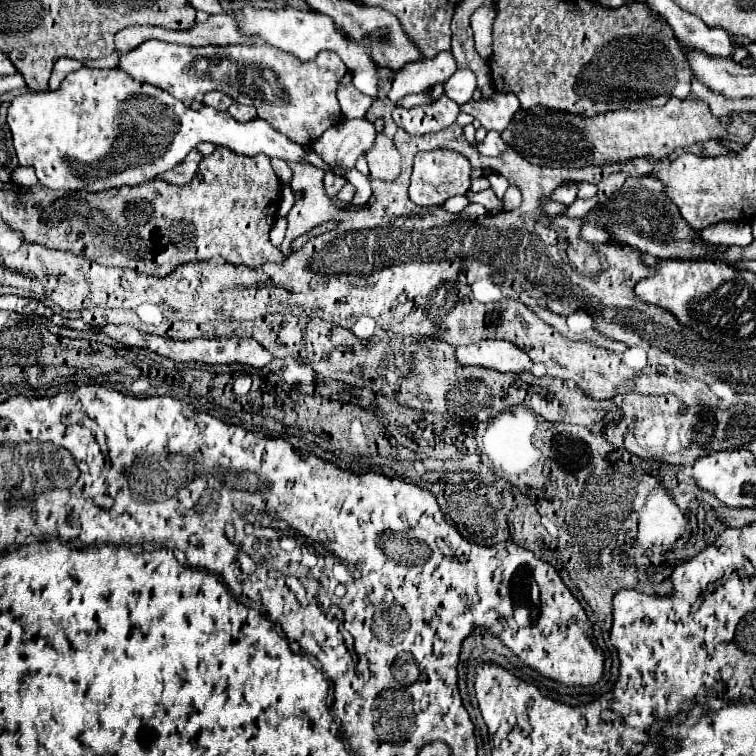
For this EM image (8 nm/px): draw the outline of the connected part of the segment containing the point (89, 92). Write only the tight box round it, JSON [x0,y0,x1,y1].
[8,69,312,193]

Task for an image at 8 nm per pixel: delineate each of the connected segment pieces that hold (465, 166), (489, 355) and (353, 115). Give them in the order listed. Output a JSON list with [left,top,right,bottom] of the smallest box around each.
[[408,149,472,207],[454,339,532,373],[338,85,374,119]]

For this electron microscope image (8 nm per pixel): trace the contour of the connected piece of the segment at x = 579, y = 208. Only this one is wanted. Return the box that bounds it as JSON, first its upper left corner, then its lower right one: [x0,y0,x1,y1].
[562,195,599,218]

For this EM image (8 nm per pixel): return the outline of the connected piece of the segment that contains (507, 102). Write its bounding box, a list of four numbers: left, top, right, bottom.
[460,93,520,131]

